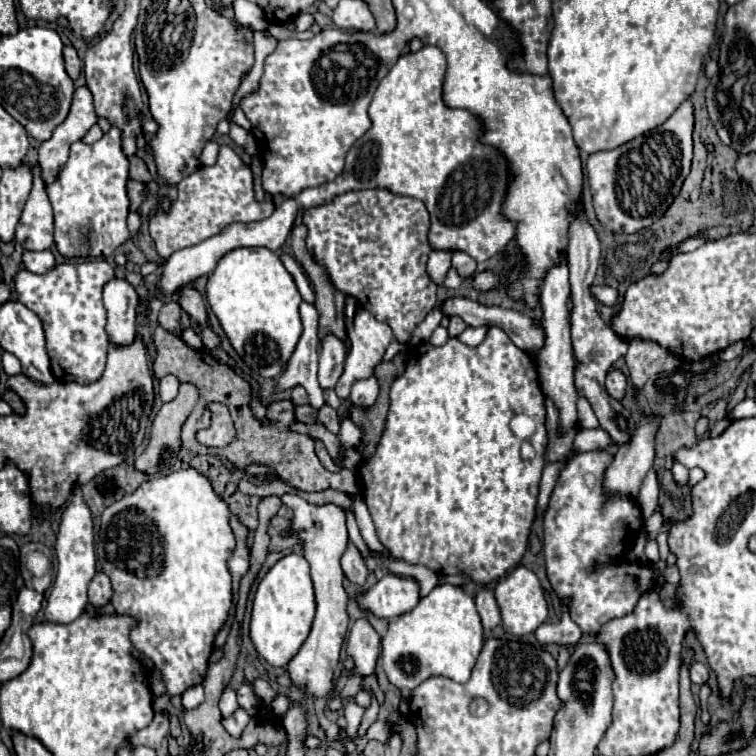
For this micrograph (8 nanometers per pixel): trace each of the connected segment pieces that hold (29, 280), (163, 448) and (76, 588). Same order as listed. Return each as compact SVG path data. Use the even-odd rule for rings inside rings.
M107 260L65 262L51 268L47 274L33 274L21 270L15 276L17 298L33 310L45 328L47 354L51 358L51 372L57 382L89 384L101 378L107 358L107 312L103 308L103 288L113 278L113 268Z
M181 384L179 388L179 394L177 398L173 398L171 402L163 404L161 410L157 412L155 420L153 420L153 428L151 428L151 436L149 436L149 444L145 446L143 454L139 458L135 458L133 466L139 470L139 472L145 472L149 476L153 474L165 474L171 470L171 466L175 464L177 460L177 454L179 454L179 448L181 448L181 426L185 424L187 416L191 414L191 410L195 408L197 404L197 398L199 398L199 392L193 384Z
M79 486L73 490L73 496L69 498L69 506L63 512L63 520L57 532L57 574L53 582L53 590L47 598L45 618L53 624L69 624L77 616L81 616L87 610L87 588L89 580L97 572L97 558L93 548L93 522L91 522L91 510L81 498Z

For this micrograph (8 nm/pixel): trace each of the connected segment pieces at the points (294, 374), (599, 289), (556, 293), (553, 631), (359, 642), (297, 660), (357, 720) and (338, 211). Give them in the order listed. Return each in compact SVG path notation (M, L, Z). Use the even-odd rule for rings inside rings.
M301 302L299 306L303 320L303 334L297 342L287 368L275 382L275 392L285 392L295 386L303 386L309 394L309 404L319 410L323 400L323 390L317 384L317 356L319 356L319 314L313 304Z
M592 284L591 292L597 300L603 302L603 304L607 304L607 306L615 306L615 304L617 304L617 300L619 300L618 291L606 285L596 286Z
M553 266L547 272L545 284L541 288L541 310L543 316L539 324L543 326L545 334L545 344L537 352L537 368L539 368L539 380L541 380L541 390L547 398L557 404L559 410L559 432L567 432L569 428L577 426L577 410L575 402L579 398L575 384L573 384L573 370L575 370L575 358L573 358L573 348L571 348L571 338L569 338L569 310L567 310L567 300L569 300L569 270L567 266Z
M569 600L563 602L563 616L557 624L549 624L549 628L537 628L535 630L535 638L539 644L545 646L545 644L577 644L579 642L581 630L569 618L567 604L569 604Z
M361 618L353 624L347 640L347 658L353 660L353 674L349 676L341 696L328 701L332 711L338 711L343 706L345 698L349 698L351 694L357 694L361 690L361 680L373 674L377 654L379 654L379 644L381 644L381 638L373 630L373 626L367 622L367 618Z
M283 494L281 502L293 510L293 524L299 532L301 546L305 548L305 560L311 566L311 578L315 586L315 620L313 628L297 652L297 656L289 662L287 672L291 682L305 694L313 698L325 698L333 690L333 674L339 664L341 646L347 634L347 594L343 590L343 570L339 560L347 548L347 528L345 528L345 512L335 504L327 506L313 506L303 498L295 498L295 494Z
M351 700L351 702L347 702L347 704L343 706L343 716L347 722L347 726L340 730L336 740L340 740L348 736L348 732L357 731L359 724L361 724L361 716L363 716L363 712L365 712L365 710L363 710L361 706L357 706L353 700Z
M359 190L307 210L303 224L309 230L307 250L325 268L329 282L339 292L359 300L379 322L389 324L397 342L409 342L415 326L425 320L437 302L437 286L425 270L431 252L425 204L387 190Z

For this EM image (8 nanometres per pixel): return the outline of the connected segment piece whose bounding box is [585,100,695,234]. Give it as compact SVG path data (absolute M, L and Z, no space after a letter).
M685 100L673 116L653 132L639 136L615 150L587 158L587 184L593 196L597 220L611 234L633 234L657 222L681 192L681 184L693 160L693 104Z

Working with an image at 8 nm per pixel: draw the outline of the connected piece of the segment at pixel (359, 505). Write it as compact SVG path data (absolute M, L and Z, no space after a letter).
M361 492L355 494L355 496L351 496L351 498L353 498L353 512L355 512L355 518L357 518L357 526L359 526L359 530L361 530L361 536L363 536L363 540L365 540L365 544L367 544L371 550L375 550L375 552L385 552L385 548L383 548L381 542L377 540L375 526L373 526L373 522L371 522L371 516L369 516L369 512L367 512L367 506L365 506L365 502L363 502L363 498L361 498Z

